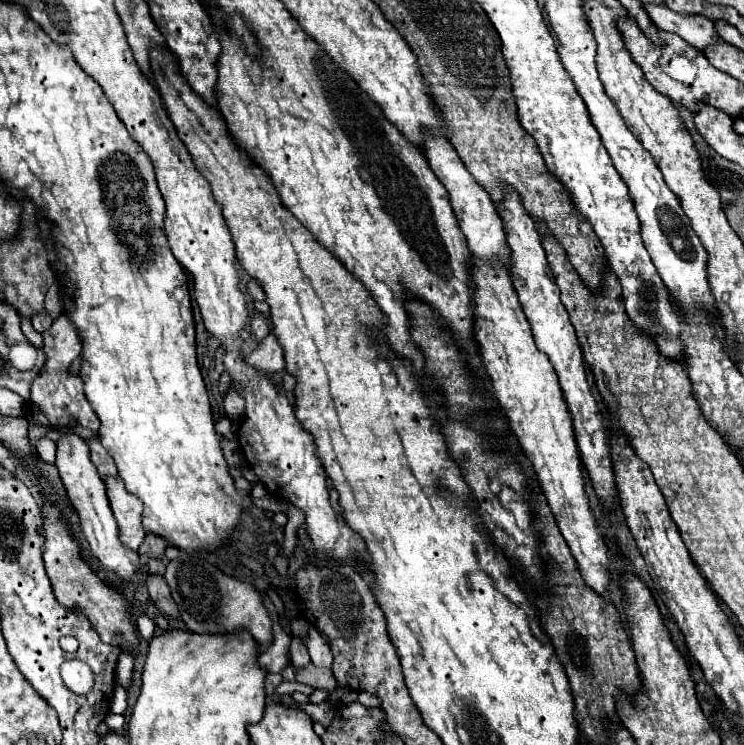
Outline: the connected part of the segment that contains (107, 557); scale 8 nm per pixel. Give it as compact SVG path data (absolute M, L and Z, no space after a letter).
M67 433L63 437L57 439L57 461L55 461L57 469L59 469L59 477L63 481L63 487L67 491L69 501L73 503L75 511L81 517L81 527L83 533L91 545L91 553L107 567L113 569L119 577L123 579L131 579L137 575L137 565L135 561L139 561L139 555L131 549L125 549L125 545L119 541L119 531L117 531L117 523L115 517L111 513L109 501L107 501L107 493L105 493L105 483L97 473L97 467L93 467L91 459L89 459L89 445L85 439L81 439L75 433Z

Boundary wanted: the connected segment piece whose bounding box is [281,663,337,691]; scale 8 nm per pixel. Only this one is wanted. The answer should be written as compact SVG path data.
M309 663L307 667L289 667L285 669L283 673L283 679L285 681L299 681L299 683L307 683L311 685L313 689L327 689L327 691L333 691L337 687L337 681L333 677L333 671L331 669L321 669L321 667L315 667L313 663Z

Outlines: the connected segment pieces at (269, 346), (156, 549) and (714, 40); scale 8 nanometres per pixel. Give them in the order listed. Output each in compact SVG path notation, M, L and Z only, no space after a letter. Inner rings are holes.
M267 335L267 339L245 357L245 361L251 367L255 367L257 371L263 371L267 375L275 375L275 373L281 373L285 369L283 351L273 335Z
M147 533L145 541L139 547L139 553L147 553L151 557L159 557L165 551L165 547L167 547L167 541L163 541L163 537L153 535L153 533Z
M647 5L647 13L659 29L679 35L681 39L685 39L689 45L697 47L699 51L705 51L707 47L713 47L721 41L721 37L715 31L713 21L701 15L685 17L671 11L665 5Z

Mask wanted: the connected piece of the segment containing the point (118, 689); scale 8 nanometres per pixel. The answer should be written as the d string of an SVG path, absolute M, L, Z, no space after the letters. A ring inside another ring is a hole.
M118 683L115 684L113 699L111 699L111 712L123 714L127 708L127 692Z

